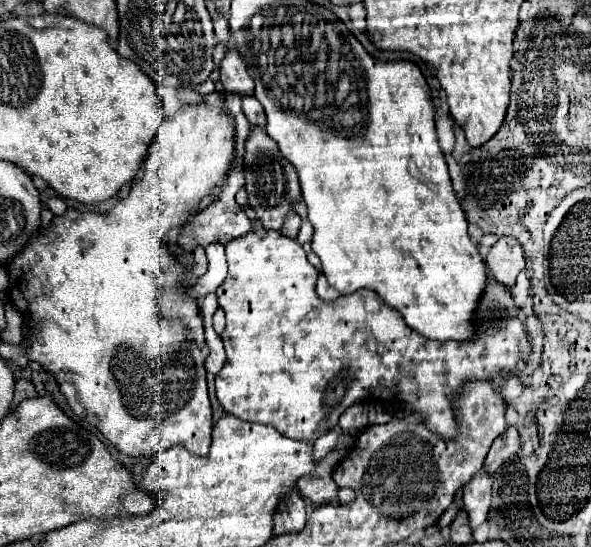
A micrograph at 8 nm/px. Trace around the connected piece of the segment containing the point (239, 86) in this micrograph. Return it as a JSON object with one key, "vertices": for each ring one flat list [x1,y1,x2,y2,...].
{"vertices":[[230,49,220,63,220,81,224,85,224,93,248,97,254,95,254,81,246,71,242,57,236,49]]}

